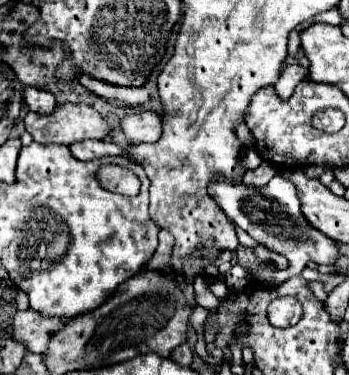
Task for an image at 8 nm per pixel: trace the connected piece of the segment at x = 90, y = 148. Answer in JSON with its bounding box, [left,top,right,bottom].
[70,140,122,160]

